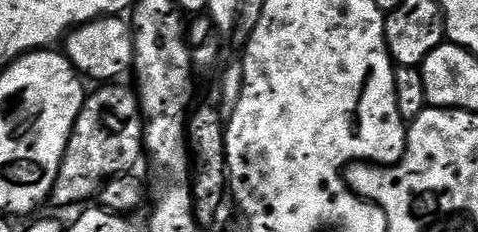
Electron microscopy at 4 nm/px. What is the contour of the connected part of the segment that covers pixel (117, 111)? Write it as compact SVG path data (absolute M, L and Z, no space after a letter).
M109 82L98 92L90 91L85 97L83 110L73 127L59 174L53 183L52 203L61 208L72 204L84 205L98 195L106 180L114 176L124 176L134 171L137 159L143 156L143 137L141 134L141 103L137 101L132 87L124 88L124 83Z

